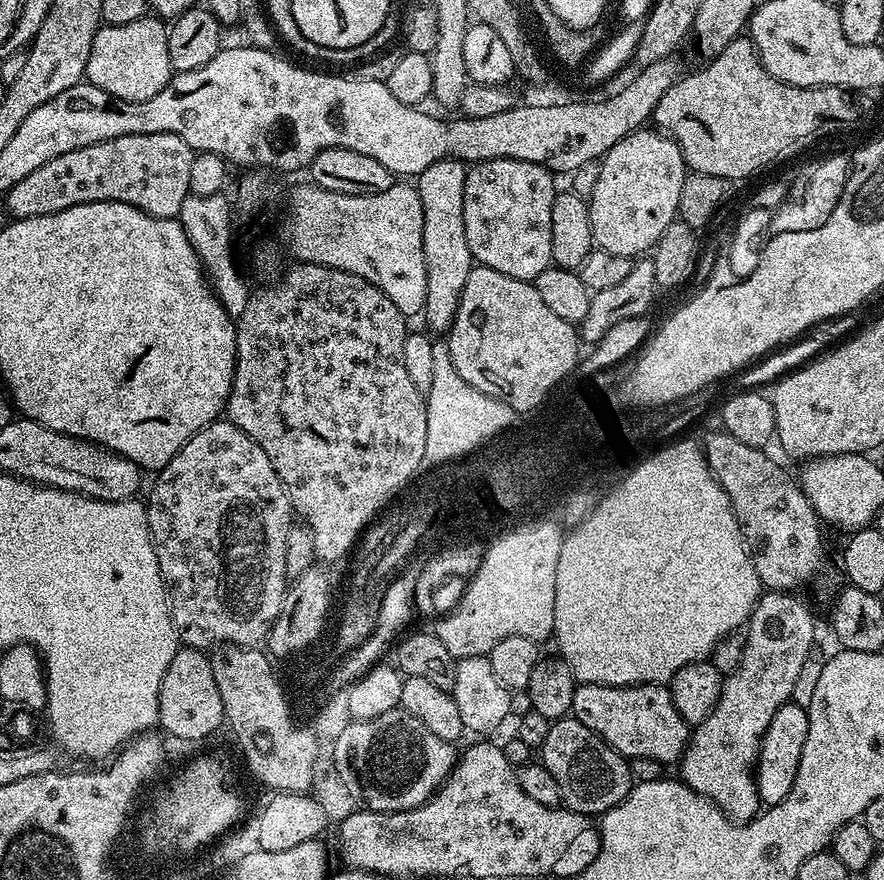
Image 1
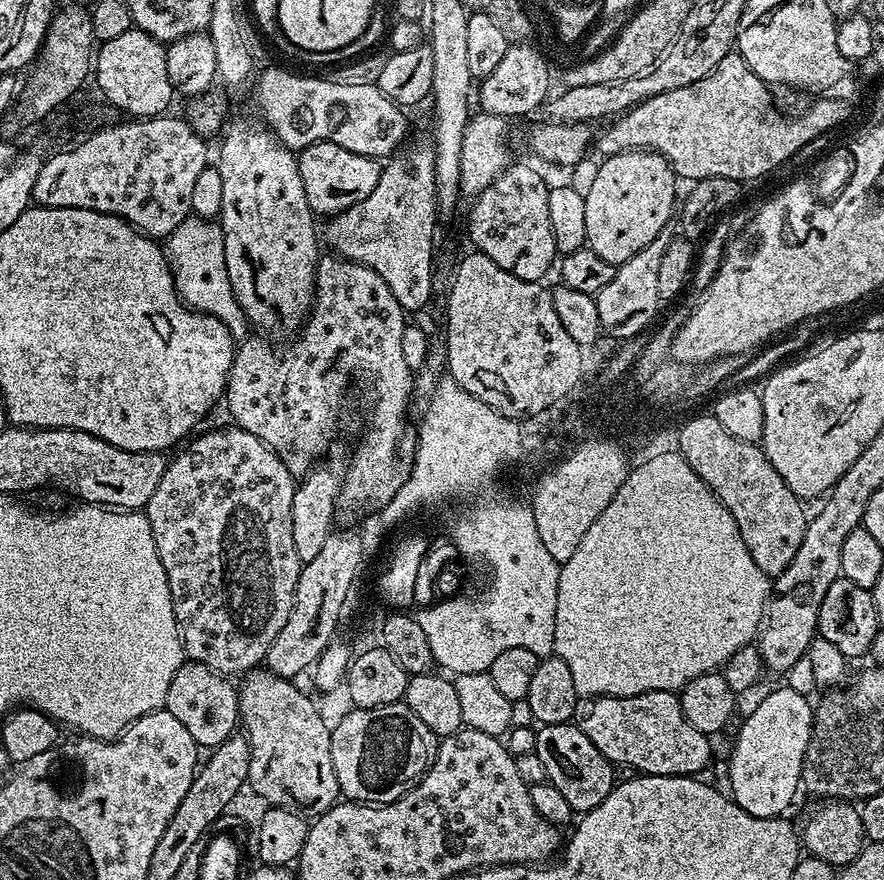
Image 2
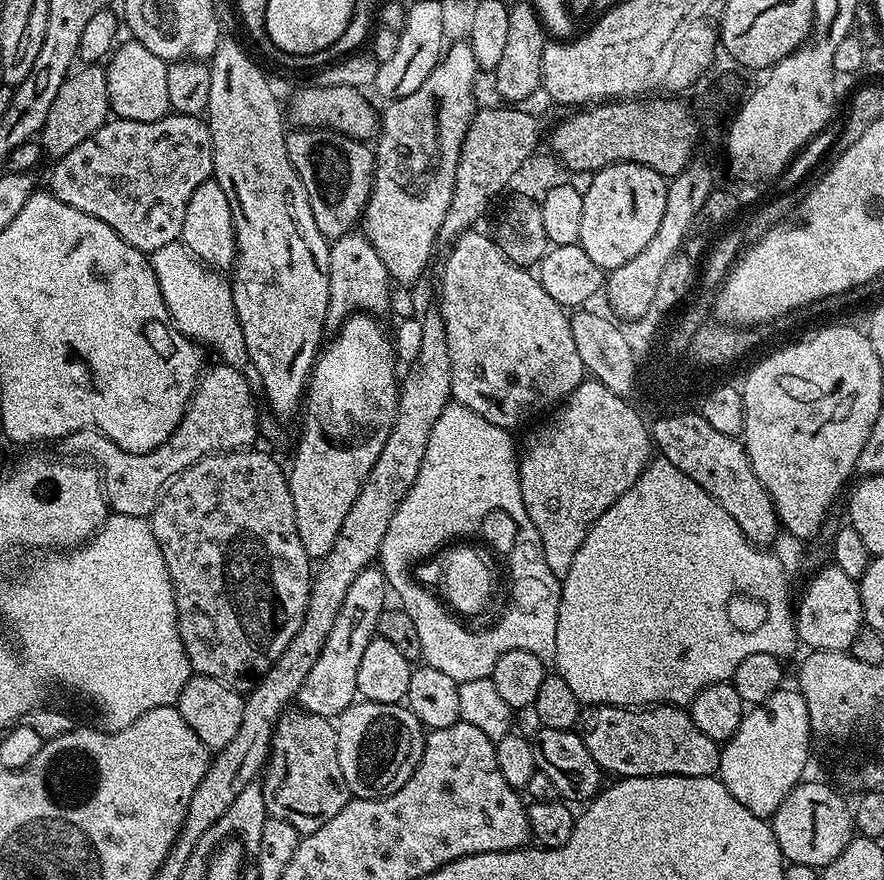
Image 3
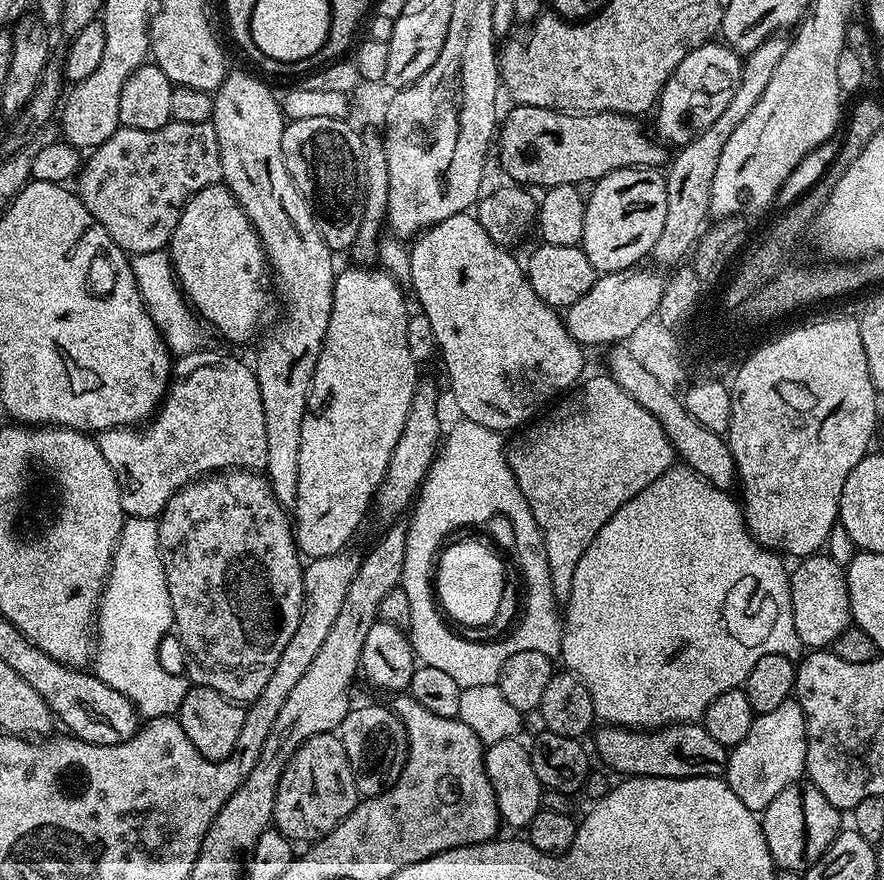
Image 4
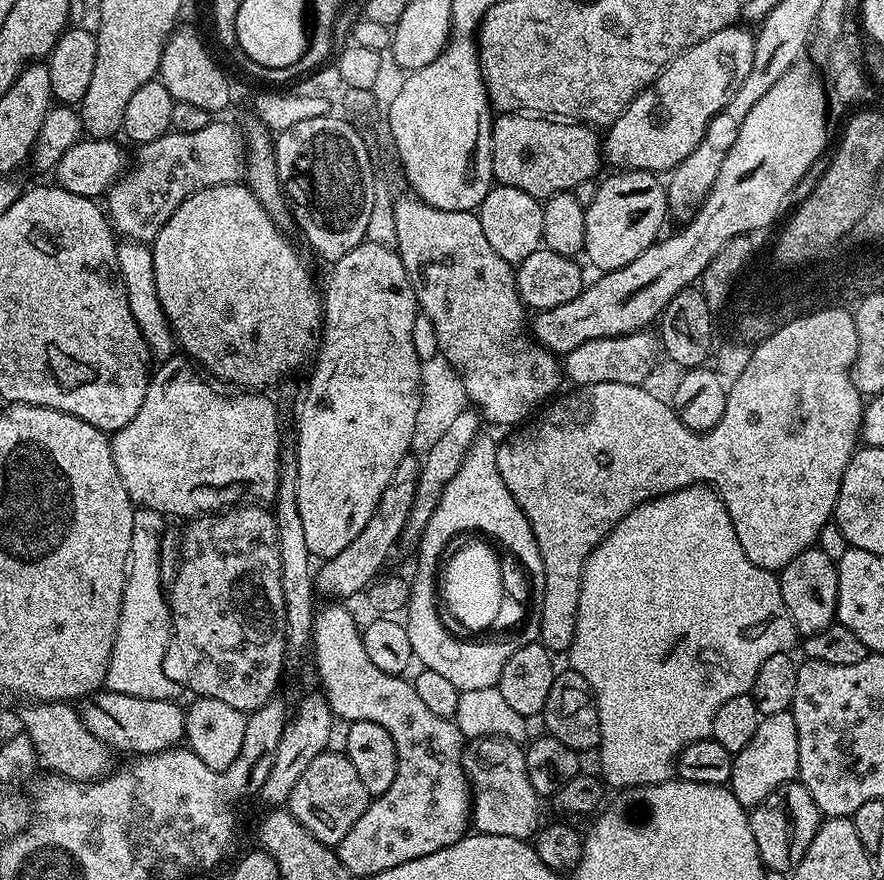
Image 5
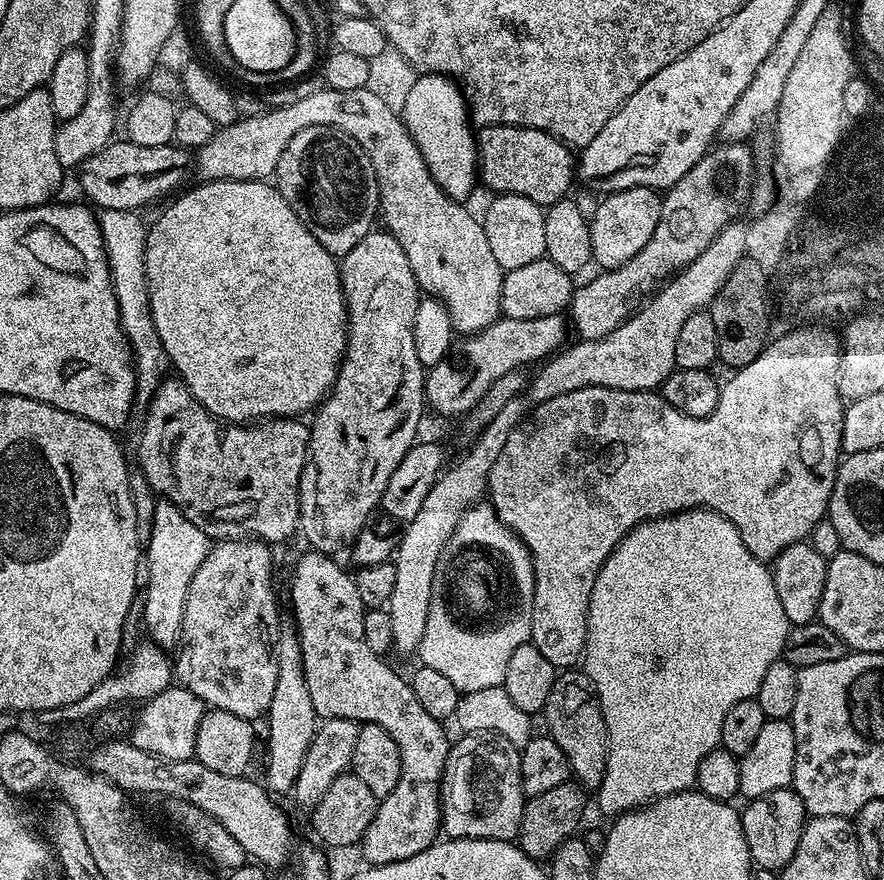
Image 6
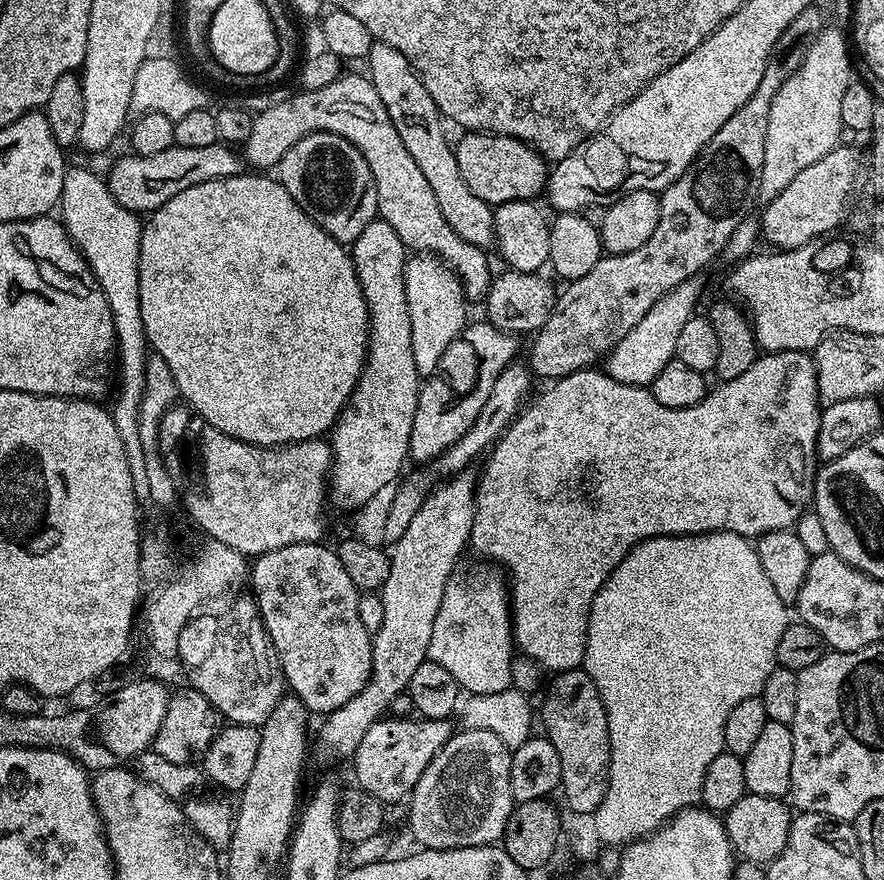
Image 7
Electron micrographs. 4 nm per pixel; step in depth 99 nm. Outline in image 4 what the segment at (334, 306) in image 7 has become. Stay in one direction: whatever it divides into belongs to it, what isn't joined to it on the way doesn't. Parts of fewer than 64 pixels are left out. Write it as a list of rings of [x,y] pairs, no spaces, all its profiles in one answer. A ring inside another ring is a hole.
[[[223,183],[206,186],[198,190],[194,198],[188,200],[188,205],[182,210],[178,226],[172,235],[170,255],[172,270],[176,273],[176,283],[180,285],[180,291],[211,331],[213,328],[218,335],[225,336],[232,344],[244,344],[252,335],[255,337],[261,331],[260,323],[268,312],[268,303],[274,300],[270,291],[268,258],[264,255],[264,247],[260,245],[260,239],[250,218],[242,210],[232,191],[224,187]]]

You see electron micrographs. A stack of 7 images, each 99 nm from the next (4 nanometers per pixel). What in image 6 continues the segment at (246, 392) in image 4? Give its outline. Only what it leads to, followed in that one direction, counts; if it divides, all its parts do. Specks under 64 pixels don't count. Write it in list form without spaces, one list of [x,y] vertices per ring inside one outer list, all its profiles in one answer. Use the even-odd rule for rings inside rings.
[[[178,378],[165,379],[154,398],[148,403],[148,413],[145,414],[140,428],[140,441],[136,444],[136,460],[138,470],[150,482],[152,491],[157,497],[169,500],[178,508],[191,522],[194,522],[198,529],[213,541],[242,540],[255,538],[263,540],[269,545],[277,546],[283,540],[288,540],[297,535],[300,526],[300,479],[302,470],[308,461],[308,443],[310,442],[311,427],[300,418],[268,418],[263,422],[252,422],[249,424],[230,424],[211,416],[203,406],[190,394],[190,390]]]

